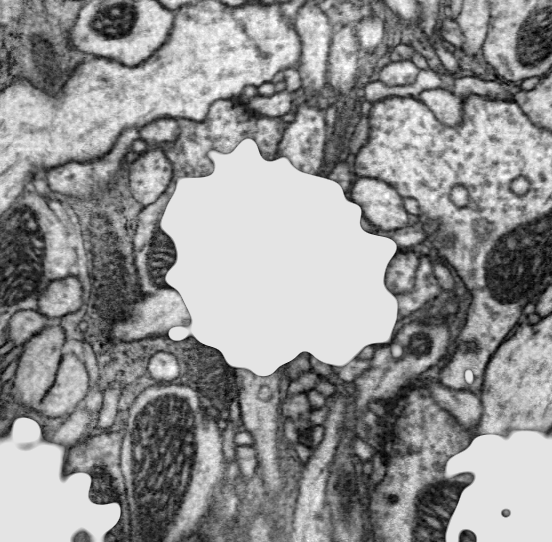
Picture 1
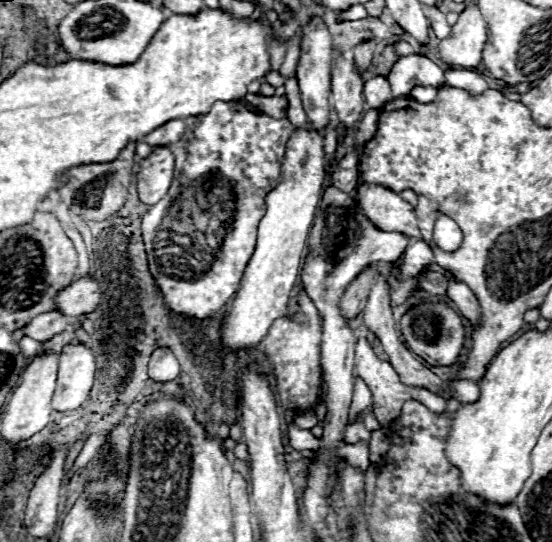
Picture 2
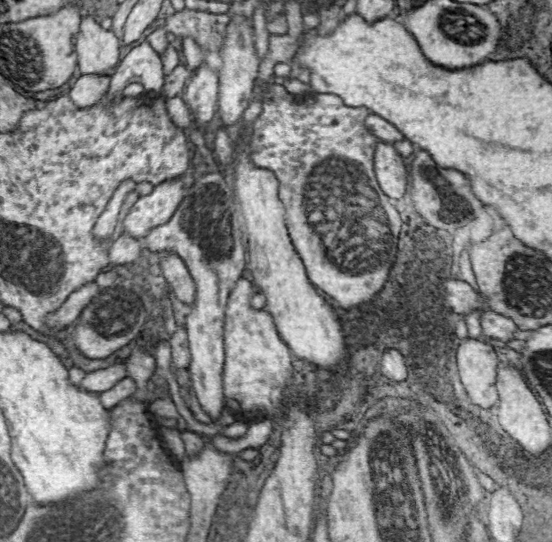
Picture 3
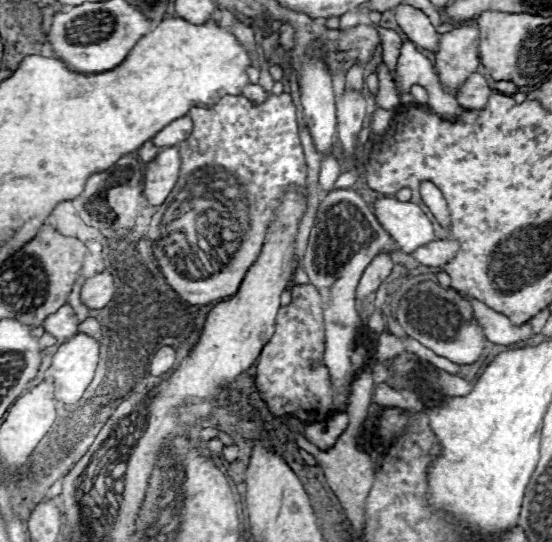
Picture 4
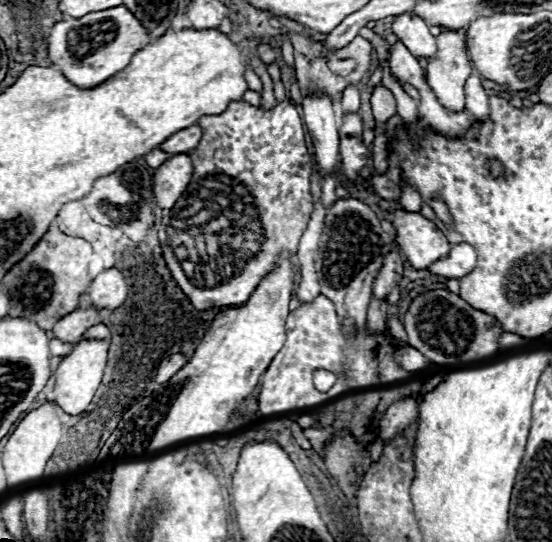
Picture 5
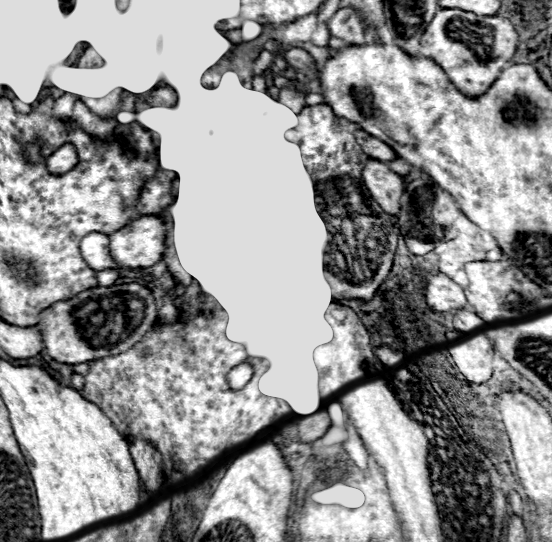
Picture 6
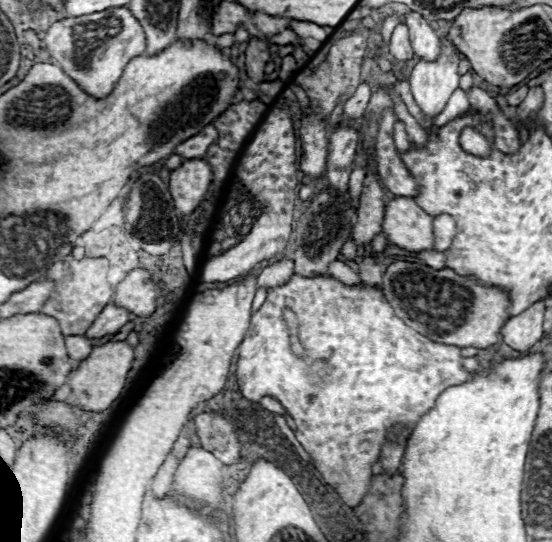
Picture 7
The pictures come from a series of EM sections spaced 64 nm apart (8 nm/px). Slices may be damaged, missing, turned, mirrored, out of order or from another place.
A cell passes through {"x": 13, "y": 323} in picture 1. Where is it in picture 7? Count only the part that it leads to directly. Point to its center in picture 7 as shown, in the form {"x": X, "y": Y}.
{"x": 114, "y": 317}

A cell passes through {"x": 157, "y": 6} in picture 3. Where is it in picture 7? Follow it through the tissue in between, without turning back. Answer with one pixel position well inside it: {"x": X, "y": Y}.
{"x": 426, "y": 42}

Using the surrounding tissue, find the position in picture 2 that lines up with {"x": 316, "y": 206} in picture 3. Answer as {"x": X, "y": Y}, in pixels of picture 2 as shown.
{"x": 229, "y": 221}

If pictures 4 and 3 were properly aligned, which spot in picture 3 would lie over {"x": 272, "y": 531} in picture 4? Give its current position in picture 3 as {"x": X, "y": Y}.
{"x": 291, "y": 531}

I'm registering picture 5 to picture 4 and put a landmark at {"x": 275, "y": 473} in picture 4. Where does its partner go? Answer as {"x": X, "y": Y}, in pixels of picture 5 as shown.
{"x": 267, "y": 456}

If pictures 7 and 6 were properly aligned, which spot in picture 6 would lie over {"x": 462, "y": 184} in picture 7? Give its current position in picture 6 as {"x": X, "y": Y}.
{"x": 76, "y": 201}

